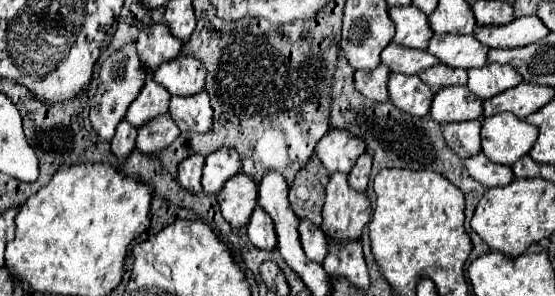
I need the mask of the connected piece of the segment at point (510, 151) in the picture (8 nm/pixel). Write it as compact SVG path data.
M511 112L481 118L481 150L491 162L513 166L523 154L529 154L535 140L535 126Z

